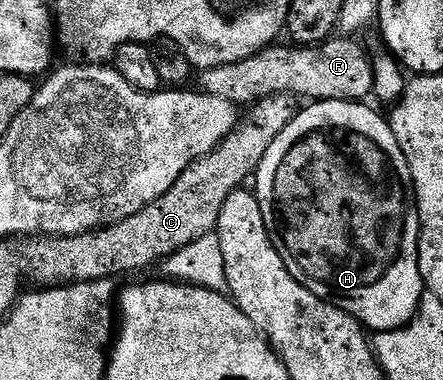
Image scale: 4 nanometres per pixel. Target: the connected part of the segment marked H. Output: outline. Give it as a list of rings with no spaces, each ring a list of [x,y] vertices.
[[[319,101],[313,102],[305,111],[297,110],[292,116],[290,125],[274,137],[274,145],[266,149],[266,157],[262,157],[260,168],[254,176],[254,194],[258,205],[262,209],[262,217],[266,221],[266,229],[270,233],[270,241],[274,249],[282,257],[290,277],[298,281],[310,293],[314,293],[319,299],[327,299],[329,303],[340,307],[348,315],[353,315],[369,332],[398,331],[405,327],[420,308],[420,301],[426,294],[424,278],[420,272],[418,261],[418,245],[420,244],[420,214],[416,208],[416,191],[412,188],[412,174],[410,165],[398,145],[398,141],[392,132],[392,124],[384,119],[376,111],[364,107],[363,102],[347,103],[346,101]]]

